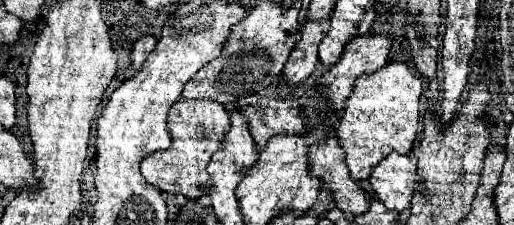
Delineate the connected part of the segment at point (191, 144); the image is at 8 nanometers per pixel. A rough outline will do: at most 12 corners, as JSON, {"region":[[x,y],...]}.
{"region":[[179,99],[171,149],[141,161],[149,185],[199,199],[229,113],[217,101]]}

